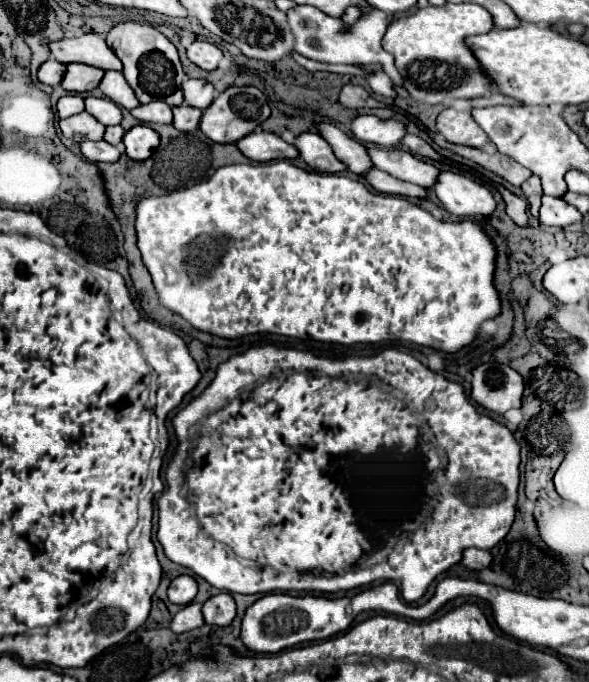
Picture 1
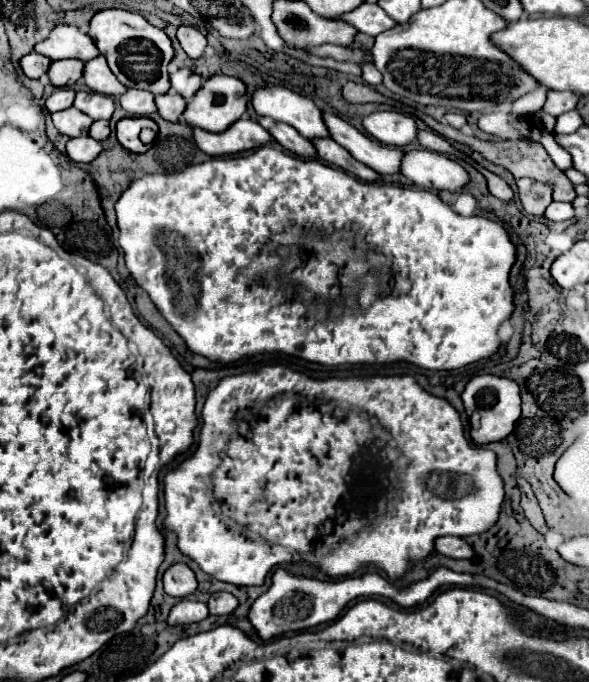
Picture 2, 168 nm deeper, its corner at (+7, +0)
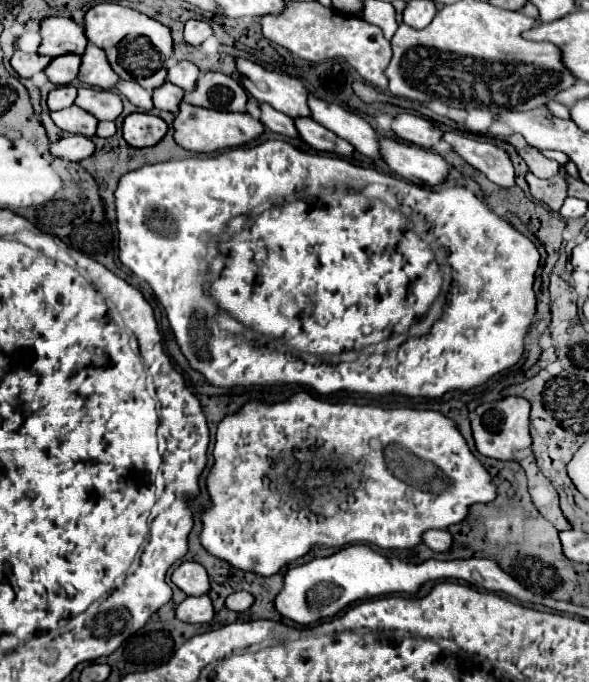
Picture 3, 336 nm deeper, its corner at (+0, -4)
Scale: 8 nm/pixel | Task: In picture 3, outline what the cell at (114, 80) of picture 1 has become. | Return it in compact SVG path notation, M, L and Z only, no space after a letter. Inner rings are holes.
M89 44L85 48L77 80L95 88L113 88L119 82L119 76L115 76L113 68L107 64L105 52L95 48L95 44Z

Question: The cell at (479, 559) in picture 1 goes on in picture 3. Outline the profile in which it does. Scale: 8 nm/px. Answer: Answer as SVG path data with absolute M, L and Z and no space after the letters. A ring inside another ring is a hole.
M427 530L423 532L423 544L429 546L433 552L445 552L451 548L451 534L447 530Z

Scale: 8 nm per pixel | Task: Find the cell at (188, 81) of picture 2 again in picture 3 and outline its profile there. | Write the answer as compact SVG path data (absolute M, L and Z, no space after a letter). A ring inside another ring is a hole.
M177 62L167 76L173 84L177 84L179 88L183 88L185 92L191 92L191 88L195 88L195 82L199 78L199 68L193 62Z

